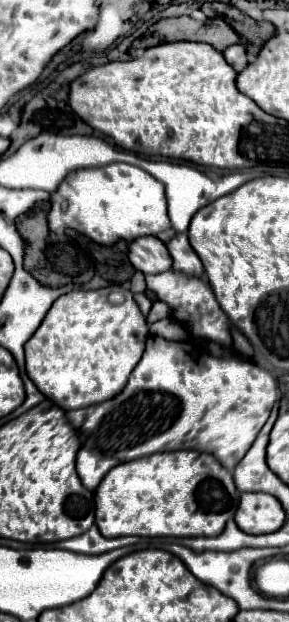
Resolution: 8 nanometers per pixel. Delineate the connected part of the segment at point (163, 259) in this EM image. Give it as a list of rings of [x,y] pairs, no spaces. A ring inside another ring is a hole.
[[[142,236],[130,244],[128,254],[132,266],[144,274],[162,274],[172,268],[172,256],[156,236]]]

